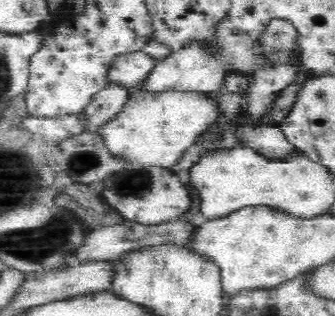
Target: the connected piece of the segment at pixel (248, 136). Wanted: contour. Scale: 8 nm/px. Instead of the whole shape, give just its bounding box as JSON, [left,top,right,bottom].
[233,126,294,158]

